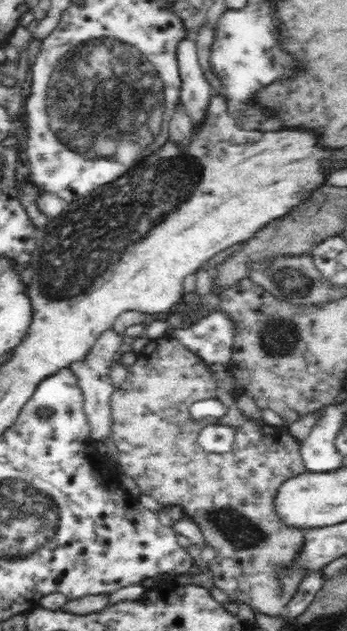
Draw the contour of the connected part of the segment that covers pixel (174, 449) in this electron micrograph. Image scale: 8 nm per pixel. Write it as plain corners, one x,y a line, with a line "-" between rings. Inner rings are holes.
167,334
151,339
137,353
136,361
127,368
126,380
110,396
109,407
110,437
118,450
122,474
132,478
142,492
164,506
182,505
187,516
199,526
205,544
215,550
215,557
209,563
214,586
222,589
230,600
247,602
262,614
281,614
309,573
298,561
308,528
284,523
276,512
275,502
282,483
307,471
300,453
300,440
285,426
244,417
235,404
234,393
218,387
202,357
-
208,398
218,398
224,403
225,416
194,420
189,414
189,407
195,401
-
210,424
233,427
235,439
228,452
208,452
198,443
200,431

